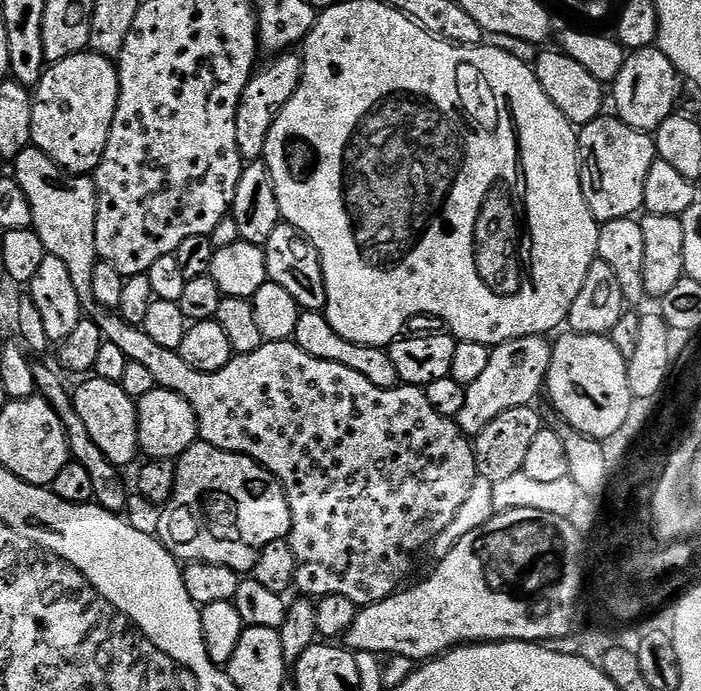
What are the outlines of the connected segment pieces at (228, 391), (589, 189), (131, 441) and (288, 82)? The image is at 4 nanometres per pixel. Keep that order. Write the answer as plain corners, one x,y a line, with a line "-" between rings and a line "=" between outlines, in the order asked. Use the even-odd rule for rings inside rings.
33,146
22,150
22,154
16,156
14,167
16,167
14,179
22,186
22,190
26,190
26,198
30,198
32,227
36,229
38,238
42,238
48,254
61,260
66,265
66,270
70,270
70,279
74,281
74,290
78,290
80,295
81,309
96,323
98,330
102,330
105,340
114,342
114,346
119,346
122,354
126,354
128,360
147,366
157,388
174,390
174,394
182,394
182,398
186,398
186,402
190,402
196,419
196,430
203,443
214,446
218,450
237,452
250,457
251,460
256,460
266,471
275,474
277,480
283,484
284,493
292,511
292,529
288,531
286,539
288,545
294,550
294,558
296,559
295,591
300,591
297,593
304,598
341,596
342,598
350,598
350,602
354,602
357,606
363,606
382,602
387,596
393,596
397,590
403,589
406,584
404,579
412,572
412,559
415,558
416,552
422,551
424,547
425,551
442,534
442,530
446,530
446,526
450,526
450,522
454,522
454,514
458,514
458,510
462,510
462,505
466,503
466,498
470,498
470,490
478,475
473,441
465,436
464,432
456,425
455,419
438,414
438,410
434,410
434,406
430,406
430,398
423,387
379,388
374,386
374,382
370,382
370,378
358,374
358,370
350,370
350,366
338,366
338,362
322,362
322,358
314,358
310,354
306,354
306,350
302,350
292,340
273,340
264,343
258,350
245,356
233,355
232,361
217,372
203,372
202,370
194,370
194,366
186,366
186,362
182,362
179,352
166,350
166,346
158,346
158,342
151,340
150,334
146,334
139,327
127,324
120,316
119,311
103,308
91,292
94,268
98,261
96,254
95,179
91,175
76,175
65,171
46,153
=
612,114
591,120
579,129
578,135
582,194
594,218
605,222
635,217
644,207
646,176
650,174
650,166
658,159
655,139
=
84,378
80,385
74,388
74,403
76,412
82,418
87,433
102,454
120,470
126,469
127,464
135,465
136,456
140,452
138,438
138,414
136,401
122,390
122,386
99,378
-
92,379
92,380
88,380
=
276,54
264,69
253,71
248,78
248,85
238,102
238,114
236,115
236,133
238,134
238,150
240,158
245,162
259,160
266,150
266,138
270,134
270,126
278,118
282,106
290,102
294,90
300,85
300,70
302,60
296,54

